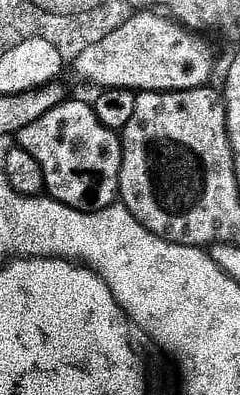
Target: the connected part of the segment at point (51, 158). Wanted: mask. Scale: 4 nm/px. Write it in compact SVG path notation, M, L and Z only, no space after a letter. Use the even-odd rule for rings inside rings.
M62 101L41 120L21 128L17 146L41 164L46 193L56 202L84 212L107 212L120 201L123 144L116 131L101 124L94 105Z

